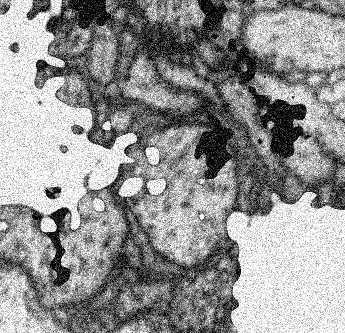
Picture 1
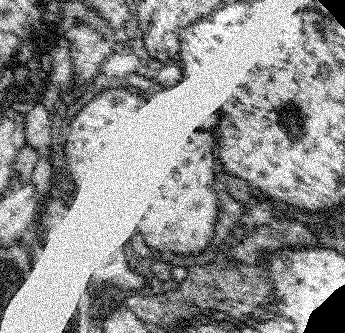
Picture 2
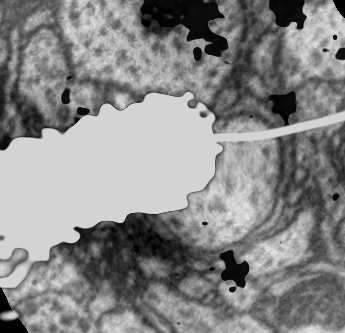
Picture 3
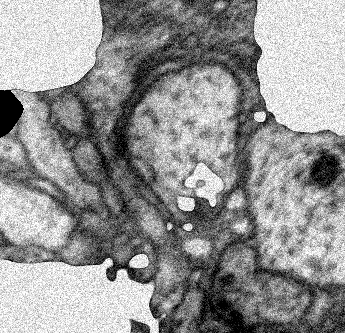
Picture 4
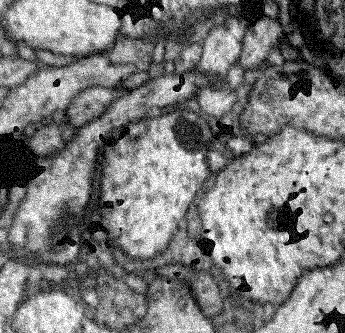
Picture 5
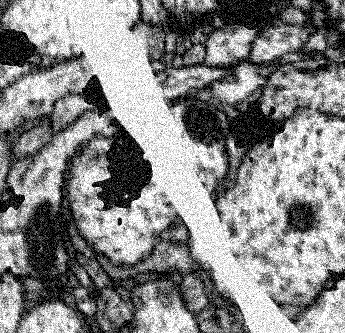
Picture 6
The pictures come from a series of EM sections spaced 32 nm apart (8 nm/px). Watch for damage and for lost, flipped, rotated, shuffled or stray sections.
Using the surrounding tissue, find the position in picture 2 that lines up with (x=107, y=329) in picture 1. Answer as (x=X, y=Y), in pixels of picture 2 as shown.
(x=330, y=244)

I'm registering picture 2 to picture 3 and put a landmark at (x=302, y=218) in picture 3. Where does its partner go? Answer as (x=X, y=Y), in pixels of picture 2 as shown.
(x=138, y=279)

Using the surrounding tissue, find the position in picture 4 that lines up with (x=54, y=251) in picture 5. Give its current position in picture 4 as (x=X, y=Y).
(x=153, y=26)

